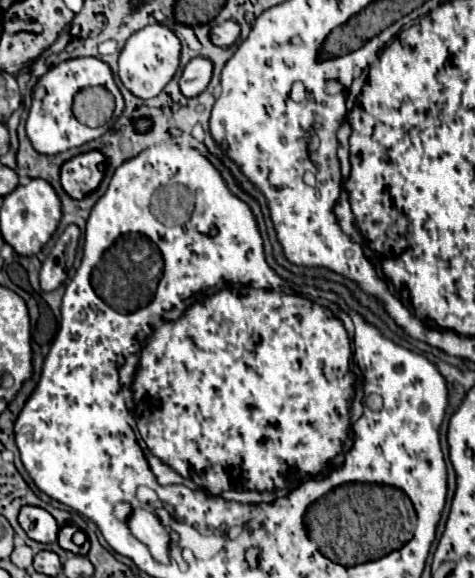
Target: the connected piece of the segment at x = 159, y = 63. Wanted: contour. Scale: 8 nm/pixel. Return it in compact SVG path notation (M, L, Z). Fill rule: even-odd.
M156 23L148 25L140 31L136 31L124 45L120 53L120 81L124 83L126 89L130 89L136 97L140 99L150 99L156 97L166 83L174 77L176 69L180 63L180 41L172 33L172 29Z

